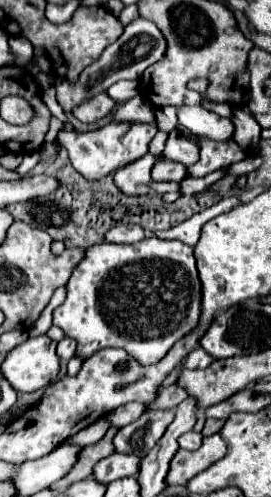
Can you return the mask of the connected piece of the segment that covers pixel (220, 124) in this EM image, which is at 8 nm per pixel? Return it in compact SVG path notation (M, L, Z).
M180 107L178 121L186 131L214 141L230 141L234 135L232 119L224 119L204 107Z

